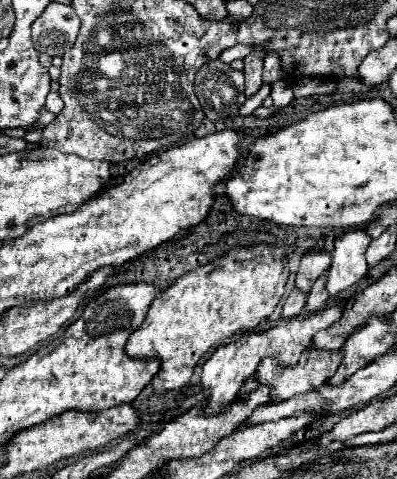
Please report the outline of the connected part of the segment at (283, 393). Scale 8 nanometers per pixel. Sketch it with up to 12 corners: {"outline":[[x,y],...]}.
{"outline":[[305,349],[293,367],[265,359],[255,377],[287,401],[335,375],[339,351]]}

